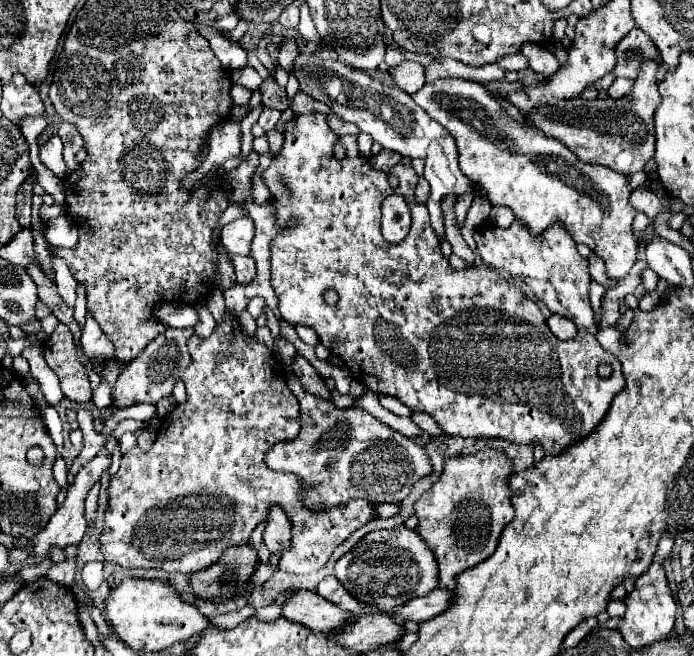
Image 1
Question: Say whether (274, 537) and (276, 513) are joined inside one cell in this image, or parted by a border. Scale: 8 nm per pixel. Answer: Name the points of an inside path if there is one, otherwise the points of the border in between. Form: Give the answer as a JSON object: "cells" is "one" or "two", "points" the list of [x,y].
{"cells":"one","points":[[280,525]]}

